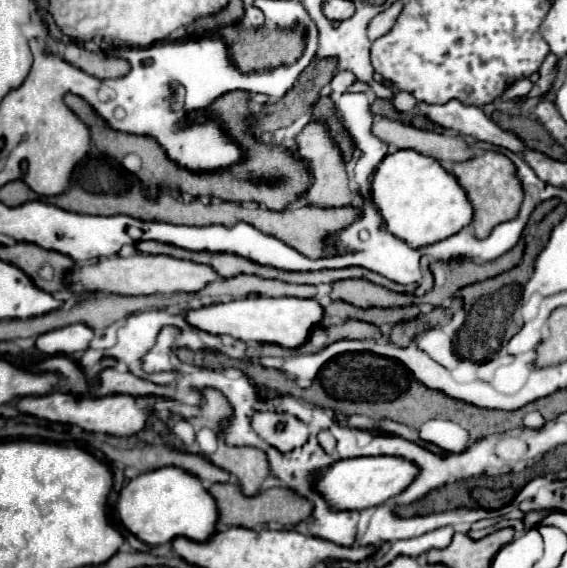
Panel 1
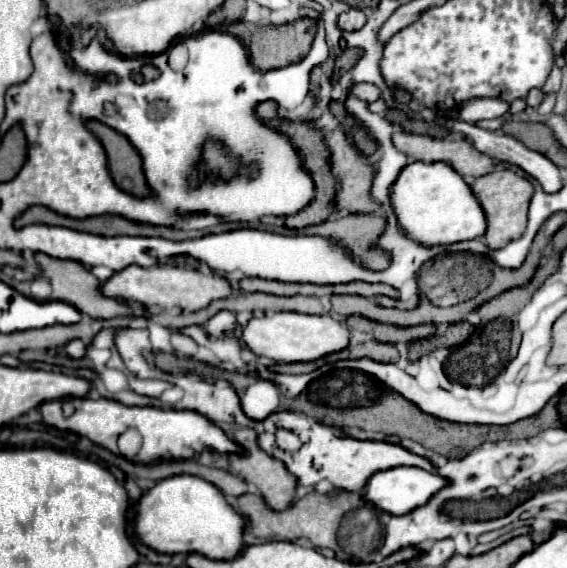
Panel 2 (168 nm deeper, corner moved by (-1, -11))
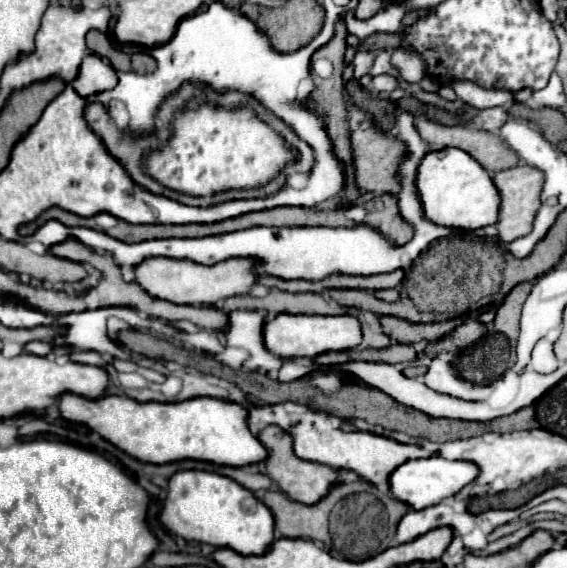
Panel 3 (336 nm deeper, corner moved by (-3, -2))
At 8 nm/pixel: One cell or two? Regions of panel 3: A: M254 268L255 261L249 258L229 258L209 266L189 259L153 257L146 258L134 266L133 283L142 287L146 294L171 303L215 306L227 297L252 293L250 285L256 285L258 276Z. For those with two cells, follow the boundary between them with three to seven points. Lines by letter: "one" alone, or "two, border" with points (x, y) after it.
A: one

